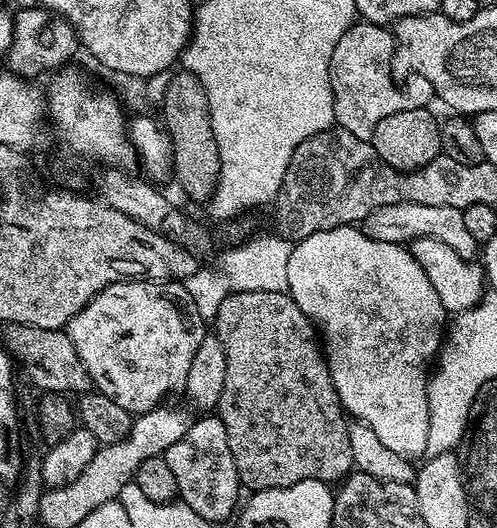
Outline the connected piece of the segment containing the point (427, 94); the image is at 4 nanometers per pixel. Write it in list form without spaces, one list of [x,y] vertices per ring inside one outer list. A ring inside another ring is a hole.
[[[357,21],[350,25],[350,29],[346,29],[346,33],[342,33],[338,45],[334,45],[334,57],[330,57],[330,85],[334,93],[335,126],[354,133],[354,137],[359,139],[371,140],[374,125],[378,125],[378,121],[383,121],[394,113],[402,113],[402,109],[428,107],[433,102],[432,86],[430,81],[426,81],[426,77],[412,73],[409,74],[404,87],[396,84],[396,79],[392,76],[392,58],[395,55],[398,55],[396,36],[387,26]]]

